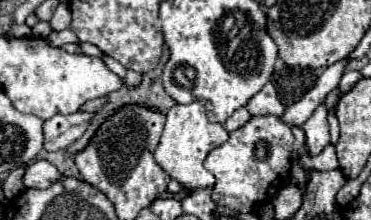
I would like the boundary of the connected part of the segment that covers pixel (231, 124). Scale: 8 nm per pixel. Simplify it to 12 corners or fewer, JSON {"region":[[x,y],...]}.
{"region":[[246,108],[238,112],[224,122],[228,132],[238,130],[250,120],[250,112]]}

